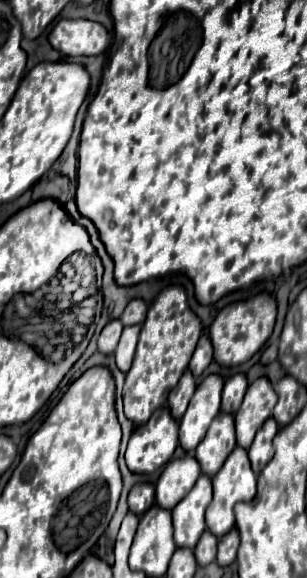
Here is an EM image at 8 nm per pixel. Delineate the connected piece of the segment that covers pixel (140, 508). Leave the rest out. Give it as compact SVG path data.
M136 484L128 494L130 512L142 516L150 506L154 506L154 486L152 484Z

